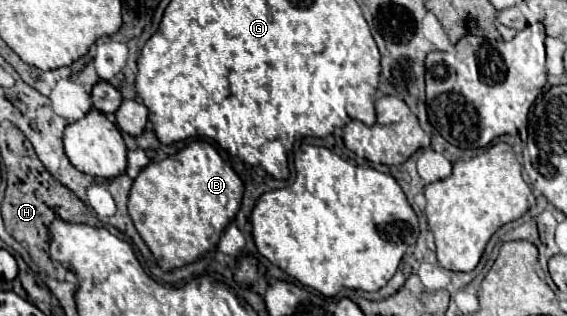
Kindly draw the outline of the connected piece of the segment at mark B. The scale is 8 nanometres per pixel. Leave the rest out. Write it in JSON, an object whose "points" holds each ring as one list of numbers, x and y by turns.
{"points":[[199,139,191,141,181,151,163,161,151,161,133,181,127,207,135,229,151,249,159,267,163,271,169,271,175,267,183,267,185,263,191,263,203,253,217,247,221,233,239,211,241,195,243,195,243,183,239,175,221,159,217,149,209,141]]}

